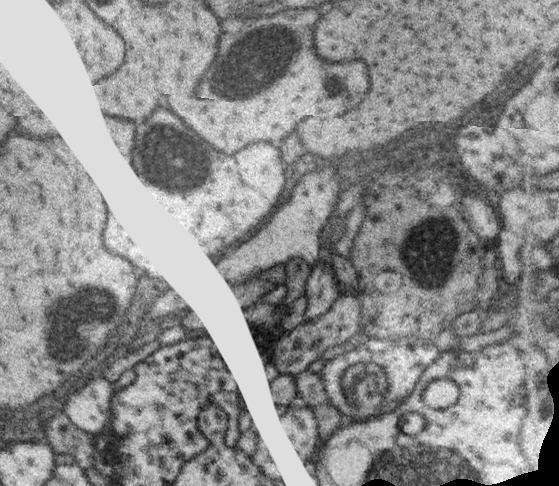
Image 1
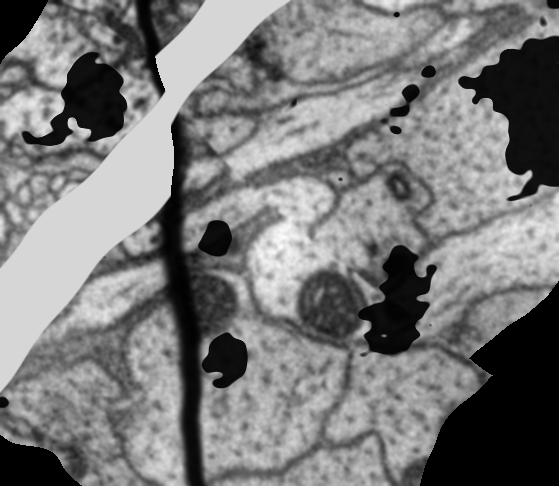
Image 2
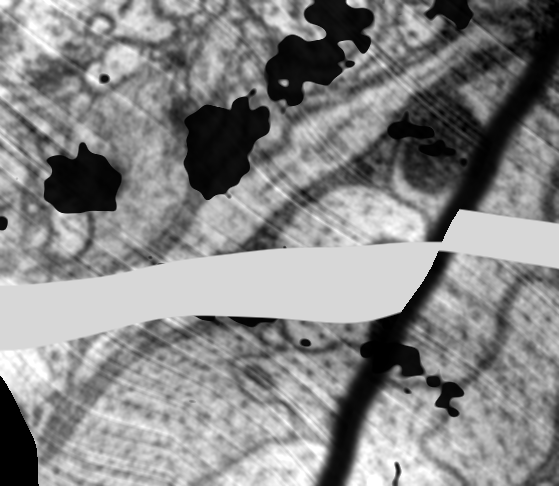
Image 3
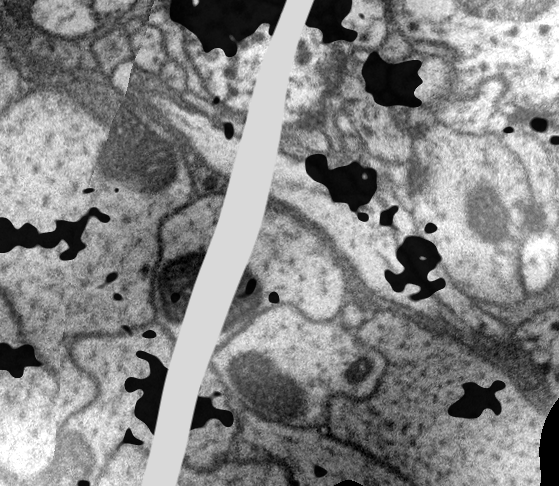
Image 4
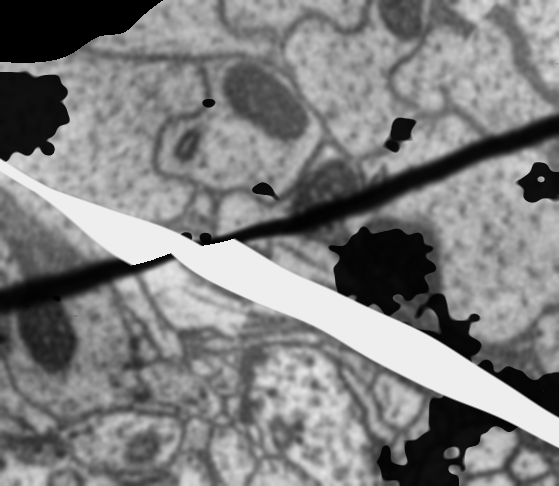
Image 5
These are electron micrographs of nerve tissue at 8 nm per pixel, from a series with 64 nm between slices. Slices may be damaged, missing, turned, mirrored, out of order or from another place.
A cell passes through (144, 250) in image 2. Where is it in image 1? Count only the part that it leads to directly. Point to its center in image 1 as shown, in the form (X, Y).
(87, 409)

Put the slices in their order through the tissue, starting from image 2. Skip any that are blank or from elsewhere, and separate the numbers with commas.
2, 3, 4, 5, 1

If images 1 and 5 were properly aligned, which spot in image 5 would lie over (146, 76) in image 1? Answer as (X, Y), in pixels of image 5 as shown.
(368, 114)

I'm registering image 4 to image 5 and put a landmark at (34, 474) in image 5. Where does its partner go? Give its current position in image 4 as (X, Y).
(543, 89)

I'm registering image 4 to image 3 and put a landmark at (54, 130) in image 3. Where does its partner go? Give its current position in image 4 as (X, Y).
(537, 168)

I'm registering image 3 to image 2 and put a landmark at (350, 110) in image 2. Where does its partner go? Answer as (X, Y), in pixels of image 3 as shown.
(194, 249)

